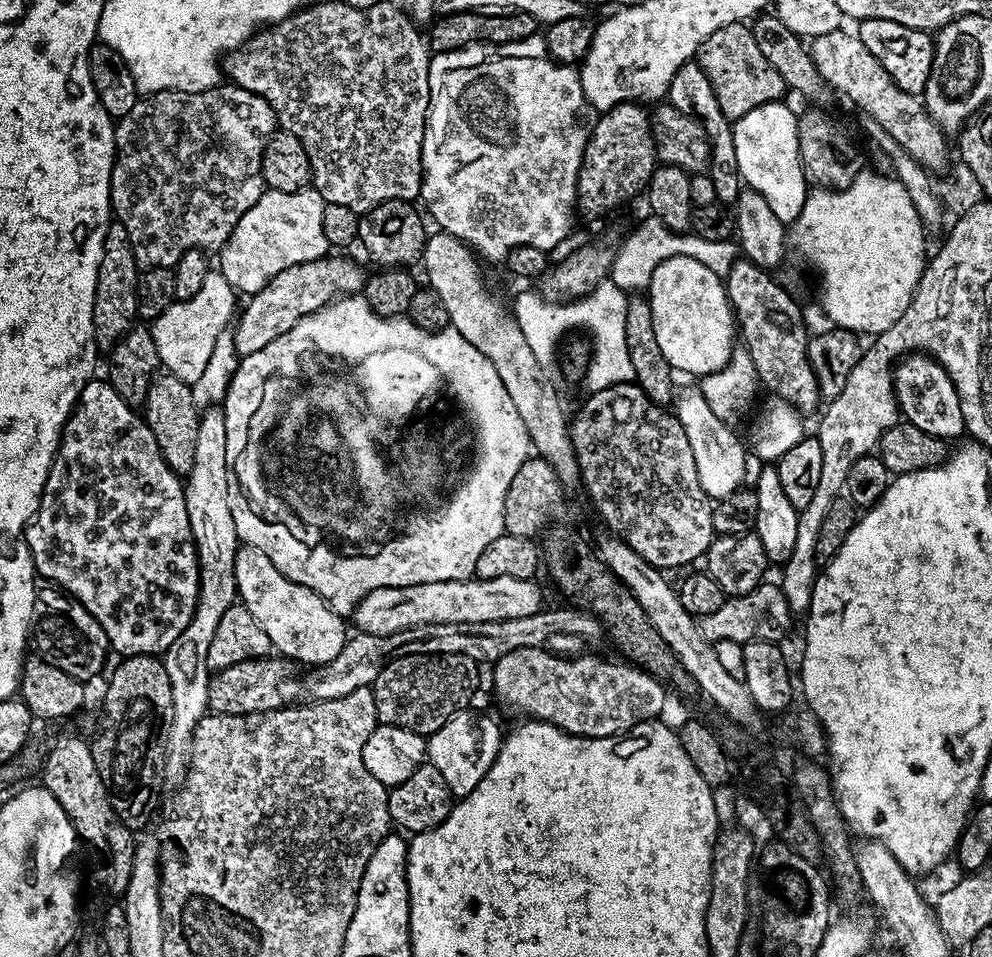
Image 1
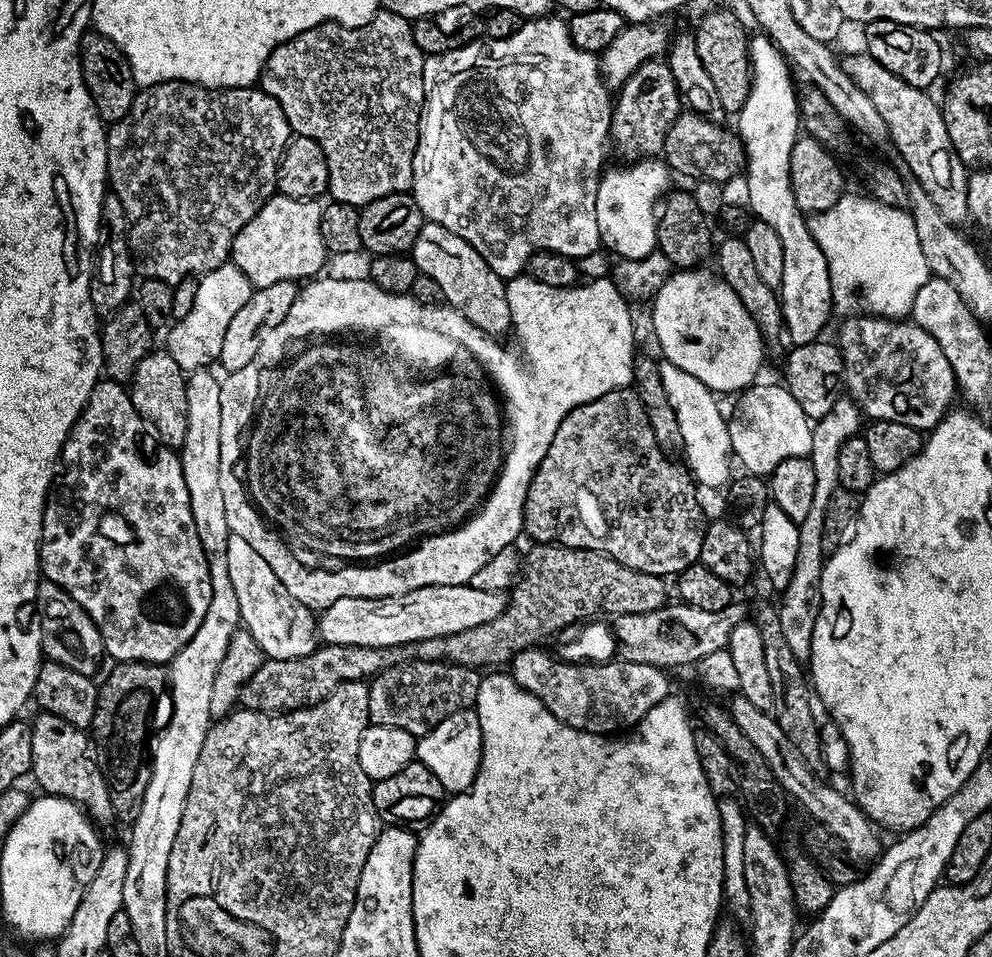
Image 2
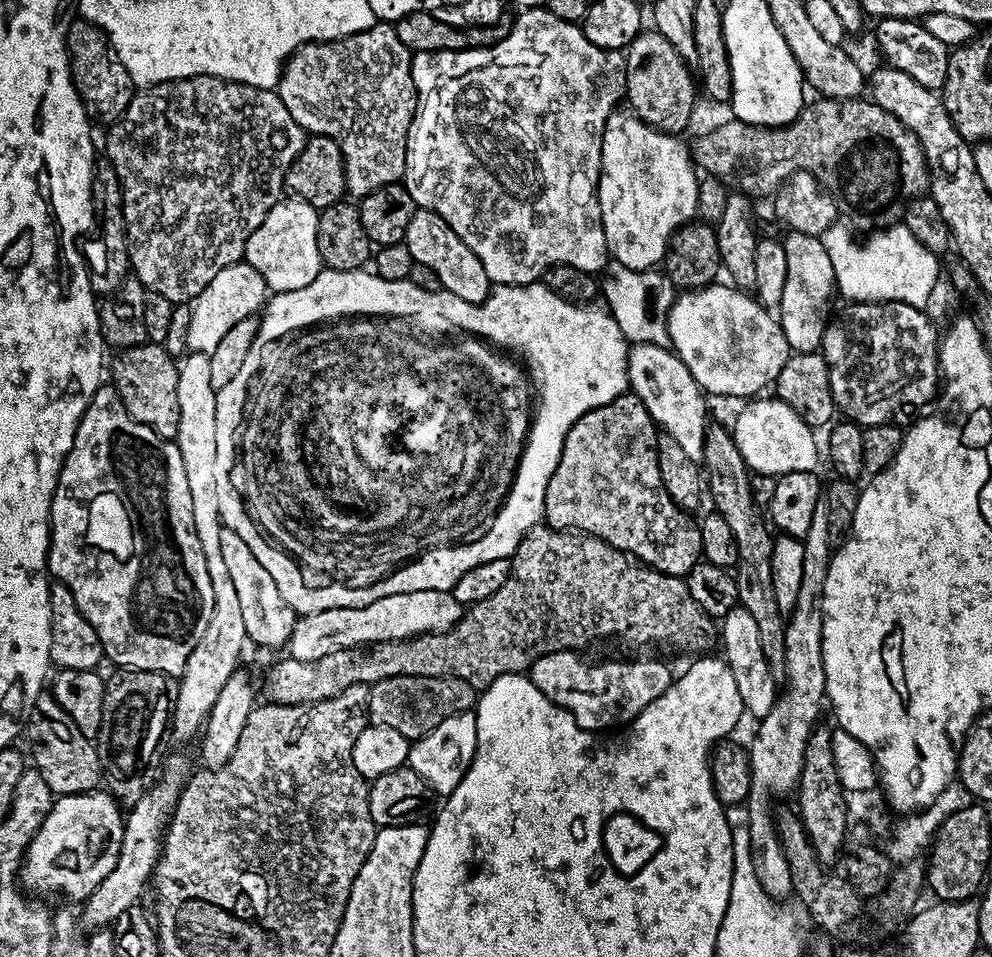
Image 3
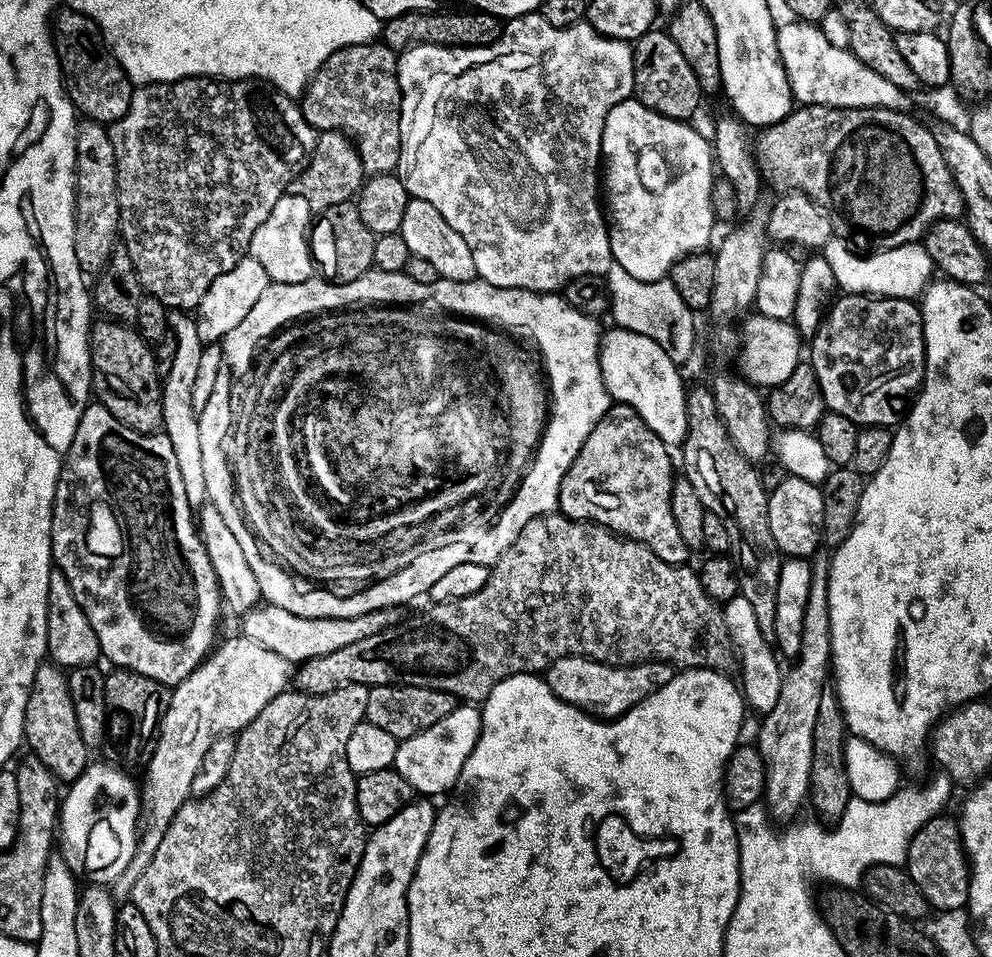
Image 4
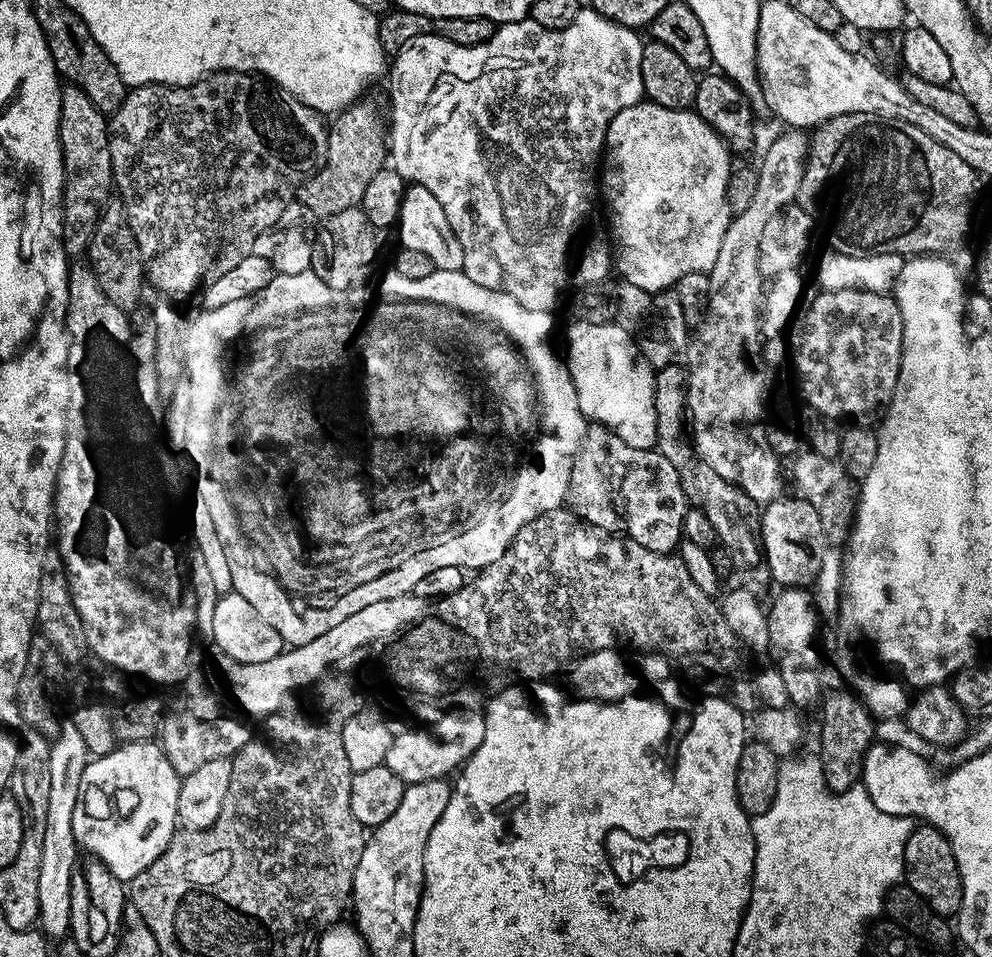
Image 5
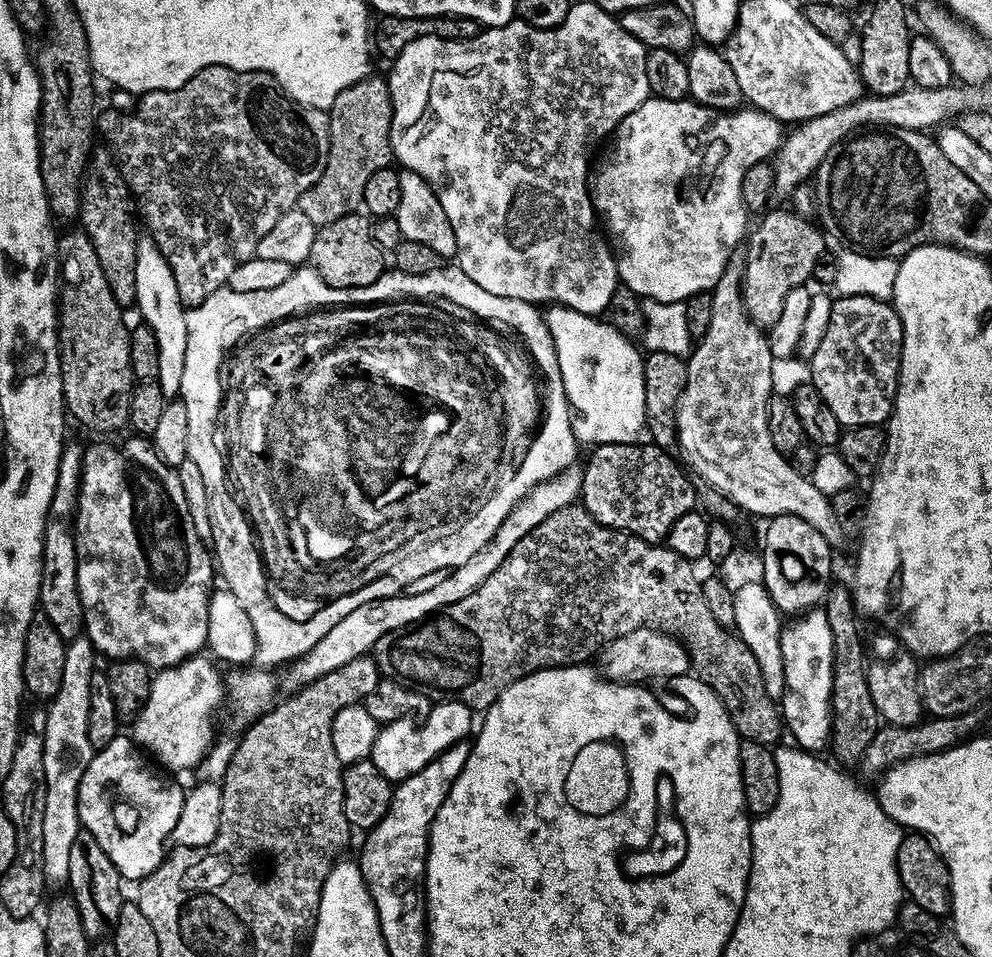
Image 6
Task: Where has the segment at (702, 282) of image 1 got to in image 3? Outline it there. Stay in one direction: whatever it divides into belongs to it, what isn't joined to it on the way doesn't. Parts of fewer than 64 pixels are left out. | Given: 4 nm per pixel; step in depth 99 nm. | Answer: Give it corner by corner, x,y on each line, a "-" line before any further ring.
719,283
701,285
700,290
686,292
673,305
671,303
666,314
666,334
673,351
705,392
712,396
727,394
730,398
744,400
761,393
767,383
776,380
779,367
791,348
783,337
775,315
769,309
767,311
760,304
761,301
727,283

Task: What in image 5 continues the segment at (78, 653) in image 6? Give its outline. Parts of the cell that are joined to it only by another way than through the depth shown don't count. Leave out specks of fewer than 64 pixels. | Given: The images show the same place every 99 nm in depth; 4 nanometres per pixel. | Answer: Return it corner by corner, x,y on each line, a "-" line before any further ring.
71,722
60,725
59,734
51,741
50,750
50,802
42,809
42,827
44,837
42,838
42,866
38,869
38,910
40,918
38,928
45,937
64,938
70,932
70,874
76,868
78,859
78,845
74,838
74,806
78,802
78,782
82,782
84,768
88,765
89,755
82,738
78,734
78,726

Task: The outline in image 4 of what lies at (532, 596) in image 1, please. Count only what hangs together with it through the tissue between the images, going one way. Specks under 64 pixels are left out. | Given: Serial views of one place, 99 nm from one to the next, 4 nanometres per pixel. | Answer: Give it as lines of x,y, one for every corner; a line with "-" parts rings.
265,603
263,606
249,608
243,613
243,635
249,636
258,646
266,646
266,650
274,650
282,659
289,662
303,662
330,654
334,650
342,650
342,646
350,646
350,642
358,642
362,638
370,638
370,634
378,634
383,628
393,627
397,623
397,609
380,608
377,612
367,612
354,618
342,618
331,620
330,618
318,618
307,620
301,616
290,614
290,610
282,610
278,606

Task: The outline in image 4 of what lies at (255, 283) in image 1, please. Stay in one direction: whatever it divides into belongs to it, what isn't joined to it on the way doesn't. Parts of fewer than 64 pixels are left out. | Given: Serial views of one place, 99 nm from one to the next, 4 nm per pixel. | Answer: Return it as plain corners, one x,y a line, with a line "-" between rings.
285,194
274,202
274,210
270,210
270,218
254,230
254,238
250,238
248,256
262,265
268,279
274,283
305,282
314,276
312,250
310,247
310,225
313,223
312,207
298,194

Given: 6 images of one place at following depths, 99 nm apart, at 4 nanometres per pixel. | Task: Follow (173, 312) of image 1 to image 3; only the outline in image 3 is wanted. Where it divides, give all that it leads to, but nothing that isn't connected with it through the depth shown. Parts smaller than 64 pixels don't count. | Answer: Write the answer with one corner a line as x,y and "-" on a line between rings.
233,262
218,266
202,286
190,296
190,319
186,327
186,348
189,353
207,357
229,327
249,311
248,308
262,295
258,278
245,264

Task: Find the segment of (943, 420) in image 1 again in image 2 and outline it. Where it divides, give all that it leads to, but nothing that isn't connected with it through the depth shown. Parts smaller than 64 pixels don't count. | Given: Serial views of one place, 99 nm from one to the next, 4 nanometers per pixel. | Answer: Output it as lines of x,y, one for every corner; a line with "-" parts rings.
852,314
845,320
848,321
840,328
838,347
844,359
843,383
847,395
863,409
869,421
902,422
921,430
935,428
953,407
952,399
958,396
956,375
946,354
942,354
942,346
938,346
938,342
934,342
934,338
922,330
922,326
904,318

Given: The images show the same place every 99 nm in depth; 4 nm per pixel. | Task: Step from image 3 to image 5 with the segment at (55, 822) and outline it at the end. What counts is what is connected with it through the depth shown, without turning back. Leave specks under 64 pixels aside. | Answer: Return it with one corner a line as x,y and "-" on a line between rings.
155,739
124,742
110,754
89,759
82,782
78,782
78,802
74,806
74,838
77,845
85,853
99,858
114,878
131,882
143,868
150,866
150,862
164,853
178,831
176,811
181,779

